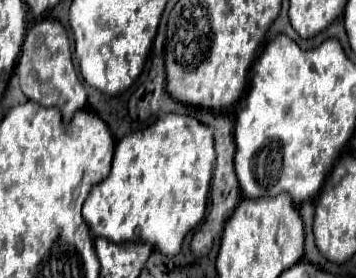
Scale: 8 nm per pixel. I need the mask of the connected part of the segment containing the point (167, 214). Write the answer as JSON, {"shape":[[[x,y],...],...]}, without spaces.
{"shape":[[[169,113],[143,131],[131,131],[117,143],[111,173],[101,183],[91,187],[89,197],[83,205],[83,219],[89,225],[91,233],[97,237],[111,239],[113,243],[147,241],[161,253],[173,257],[179,253],[187,231],[193,229],[193,225],[197,225],[205,213],[213,163],[213,129],[195,117]]]}

